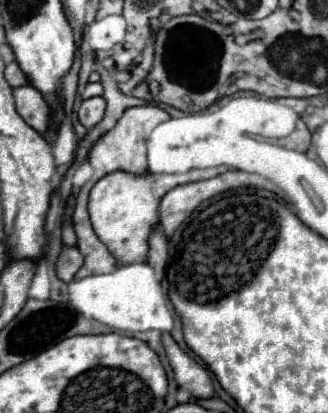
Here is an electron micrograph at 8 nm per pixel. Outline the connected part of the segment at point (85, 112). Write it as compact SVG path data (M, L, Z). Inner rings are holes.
M91 97L85 99L77 111L79 123L87 129L91 129L93 125L97 125L105 115L105 99L103 97Z

